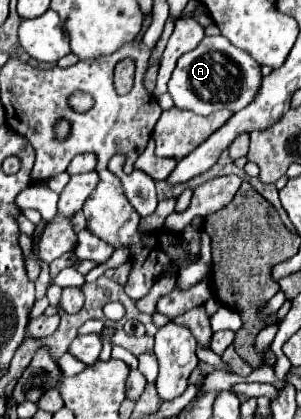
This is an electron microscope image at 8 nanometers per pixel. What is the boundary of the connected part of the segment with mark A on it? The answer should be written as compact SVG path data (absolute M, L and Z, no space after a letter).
M222 35L204 37L196 49L178 59L178 65L168 81L168 93L176 107L194 111L198 115L210 115L218 109L240 111L254 99L260 79L260 65L248 53L242 53L242 49L234 47Z

